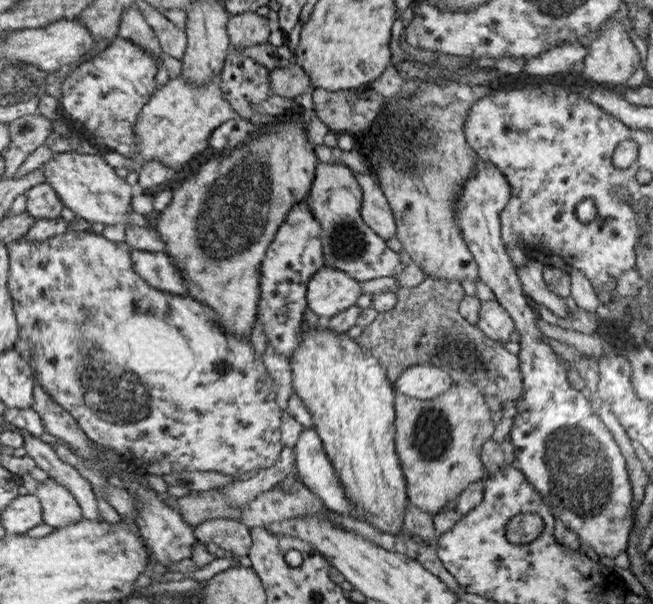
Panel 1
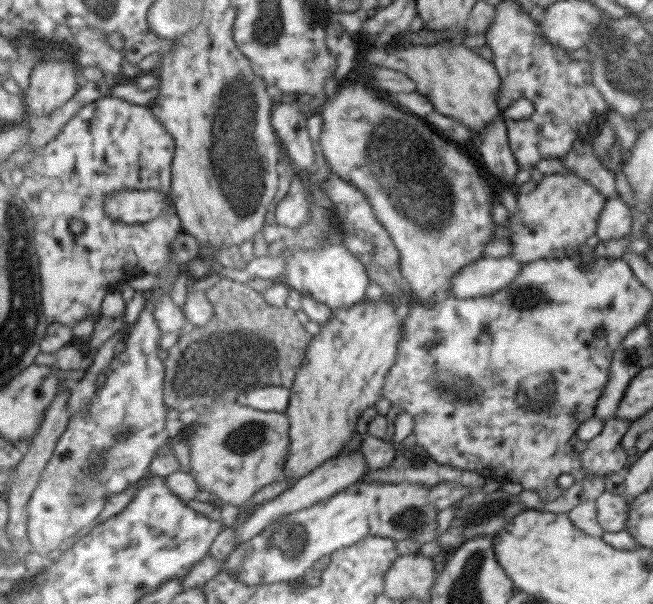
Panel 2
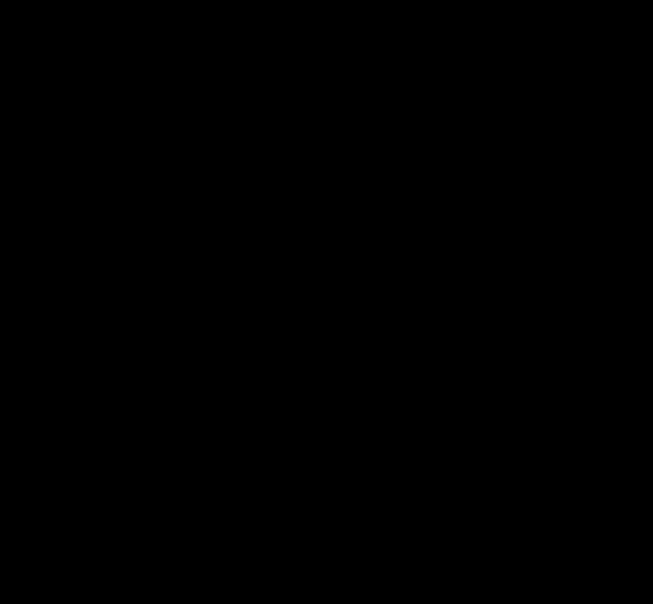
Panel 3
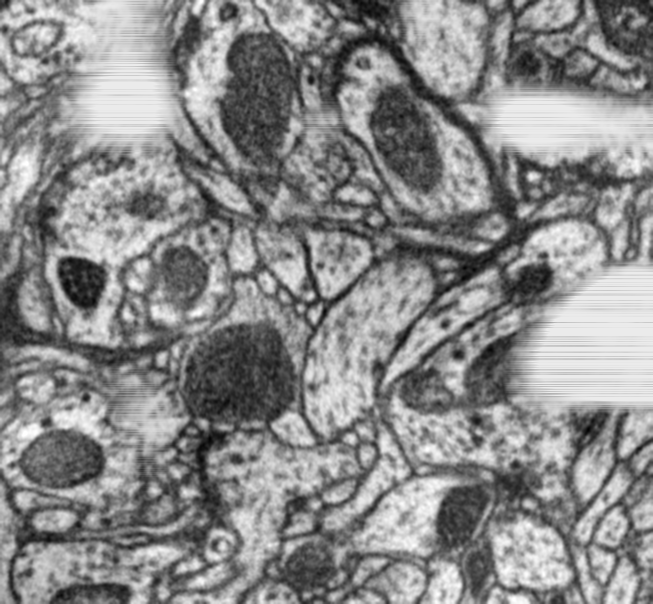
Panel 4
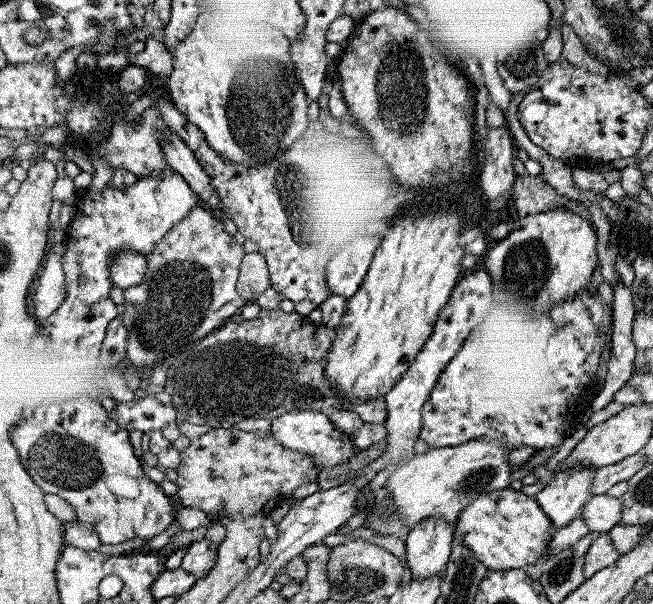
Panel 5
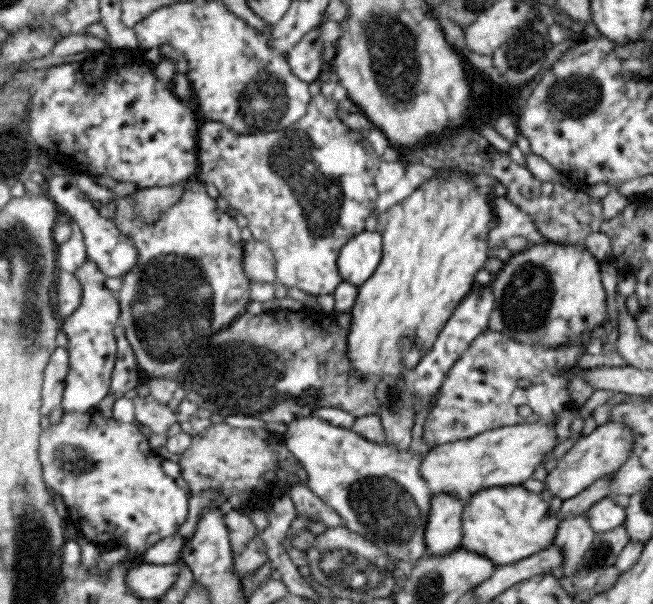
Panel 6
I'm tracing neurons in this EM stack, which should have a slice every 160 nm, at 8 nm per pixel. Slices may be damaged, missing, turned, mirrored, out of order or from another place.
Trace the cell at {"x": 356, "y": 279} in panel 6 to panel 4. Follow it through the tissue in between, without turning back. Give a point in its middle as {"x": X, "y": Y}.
{"x": 336, "y": 260}

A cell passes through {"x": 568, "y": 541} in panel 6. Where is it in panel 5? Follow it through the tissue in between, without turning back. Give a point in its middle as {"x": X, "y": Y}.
{"x": 566, "y": 497}

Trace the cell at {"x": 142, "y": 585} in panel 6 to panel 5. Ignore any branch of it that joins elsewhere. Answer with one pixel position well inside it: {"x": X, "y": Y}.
{"x": 170, "y": 583}

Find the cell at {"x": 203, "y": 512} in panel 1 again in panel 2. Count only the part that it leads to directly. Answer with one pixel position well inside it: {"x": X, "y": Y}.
{"x": 378, "y": 455}

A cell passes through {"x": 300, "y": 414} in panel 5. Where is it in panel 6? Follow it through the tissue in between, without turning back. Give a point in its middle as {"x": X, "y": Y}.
{"x": 379, "y": 491}

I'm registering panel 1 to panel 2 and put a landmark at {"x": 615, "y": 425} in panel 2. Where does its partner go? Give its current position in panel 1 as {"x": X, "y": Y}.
{"x": 33, "y": 426}

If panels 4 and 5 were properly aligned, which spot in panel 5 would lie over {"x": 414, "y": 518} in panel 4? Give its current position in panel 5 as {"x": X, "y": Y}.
{"x": 397, "y": 507}

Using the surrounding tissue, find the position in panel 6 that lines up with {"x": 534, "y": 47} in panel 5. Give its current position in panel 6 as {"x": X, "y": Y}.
{"x": 533, "y": 51}

